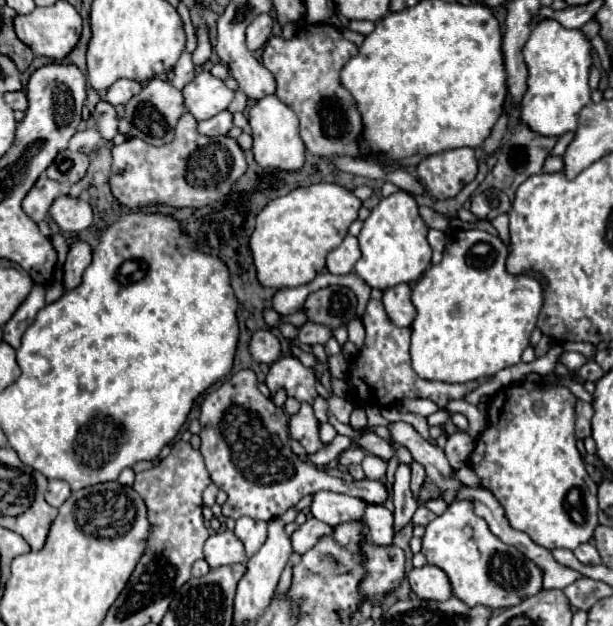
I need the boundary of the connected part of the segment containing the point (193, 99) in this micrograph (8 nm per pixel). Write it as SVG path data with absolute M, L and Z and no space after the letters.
M202 71L194 77L192 83L184 87L184 99L188 111L198 119L210 119L224 111L234 99L234 91L226 87L226 83L214 77L210 71Z

